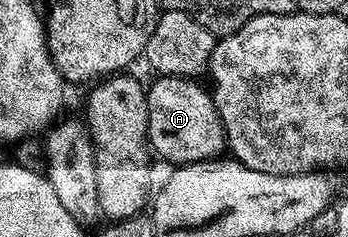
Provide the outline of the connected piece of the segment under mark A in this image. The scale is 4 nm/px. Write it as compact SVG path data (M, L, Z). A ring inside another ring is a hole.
M157 75L155 79L146 88L148 144L151 151L169 160L172 166L217 159L225 151L226 141L220 115L212 101L212 92L187 76Z

